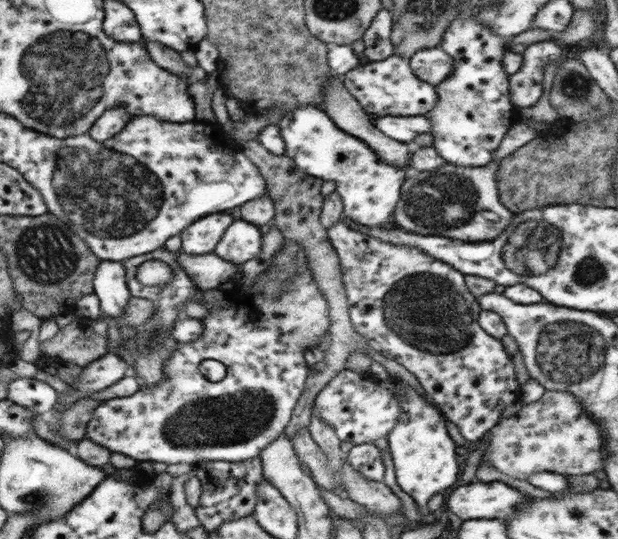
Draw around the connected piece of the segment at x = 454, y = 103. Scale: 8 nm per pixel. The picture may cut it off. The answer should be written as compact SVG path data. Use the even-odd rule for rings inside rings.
M457 17L443 34L438 46L454 59L452 73L448 79L434 86L438 103L426 115L426 118L431 124L430 134L433 136L433 148L446 163L464 167L487 165L495 155L508 128L519 120L519 109L510 103L510 75L504 72L504 62L501 62L503 54L507 52L505 47L507 41L507 38L494 34L491 28L484 26L475 18L464 20Z

